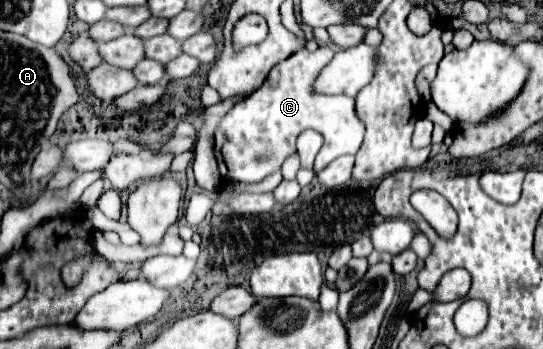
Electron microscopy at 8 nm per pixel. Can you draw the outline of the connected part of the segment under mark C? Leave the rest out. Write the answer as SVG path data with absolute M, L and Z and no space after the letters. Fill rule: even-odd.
M328 46L314 50L304 48L296 52L270 70L258 92L236 102L224 114L218 128L214 130L214 154L222 178L235 182L260 182L268 174L280 170L284 160L296 152L296 138L306 128L320 132L324 138L314 170L322 170L338 156L358 152L364 138L364 124L354 112L354 98L318 96L310 86L320 68L326 66L332 56L334 50Z

